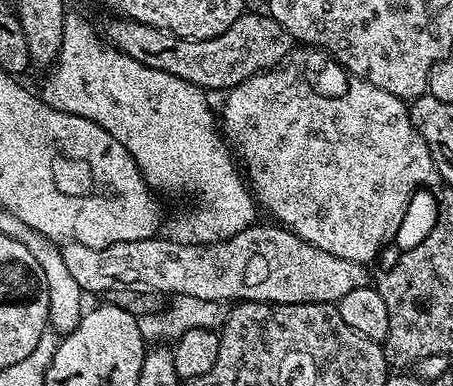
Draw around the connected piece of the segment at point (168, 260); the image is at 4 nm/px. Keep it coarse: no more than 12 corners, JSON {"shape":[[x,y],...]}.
{"shape":[[277,224],[221,242],[67,242],[84,292],[329,302],[371,285]]}

